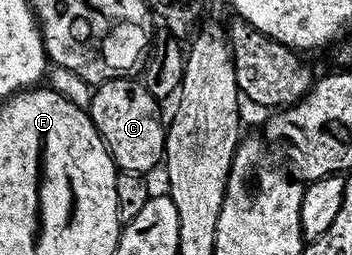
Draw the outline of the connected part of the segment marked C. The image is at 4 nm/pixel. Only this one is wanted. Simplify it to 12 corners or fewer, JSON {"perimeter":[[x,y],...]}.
{"perimeter":[[140,77],[96,83],[89,119],[122,170],[162,165],[162,103]]}

